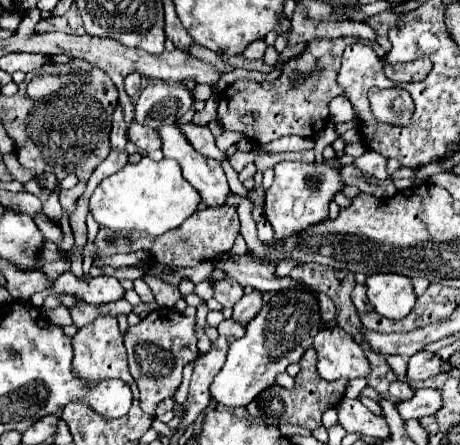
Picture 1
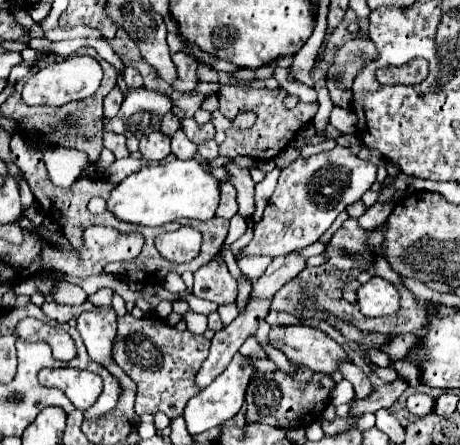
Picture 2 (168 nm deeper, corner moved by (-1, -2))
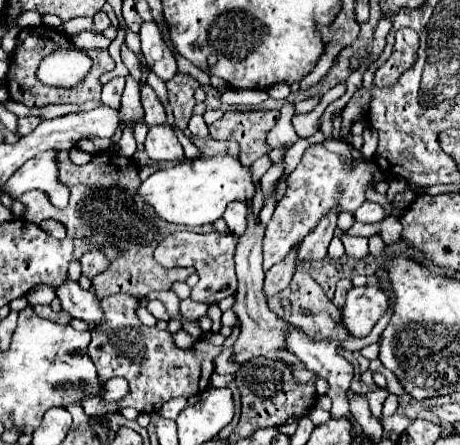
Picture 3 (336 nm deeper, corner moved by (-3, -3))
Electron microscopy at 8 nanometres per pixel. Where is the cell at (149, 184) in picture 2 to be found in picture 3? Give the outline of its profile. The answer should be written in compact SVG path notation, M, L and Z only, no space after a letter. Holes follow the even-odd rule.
M217 155L213 159L203 157L153 173L141 183L139 195L153 205L161 219L177 225L197 227L217 221L225 207L233 201L251 201L255 195L255 183L251 177L251 167L243 165L233 155Z

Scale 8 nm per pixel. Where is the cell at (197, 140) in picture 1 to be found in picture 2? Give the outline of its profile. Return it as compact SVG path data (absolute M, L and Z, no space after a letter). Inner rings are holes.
M167 114L161 124L161 132L167 136L173 136L177 130L181 130L181 120L175 114Z

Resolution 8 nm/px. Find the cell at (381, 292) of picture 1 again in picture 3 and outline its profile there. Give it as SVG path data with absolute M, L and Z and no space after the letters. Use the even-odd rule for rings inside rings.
M377 285L353 287L341 309L341 323L351 337L367 337L387 307L389 297Z

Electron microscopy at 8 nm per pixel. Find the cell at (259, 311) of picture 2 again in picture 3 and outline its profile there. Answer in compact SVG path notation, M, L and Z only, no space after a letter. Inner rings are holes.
M295 245L283 261L273 265L265 273L265 293L267 295L275 295L277 291L283 291L289 285L295 269L297 269L297 249L299 249L299 245Z

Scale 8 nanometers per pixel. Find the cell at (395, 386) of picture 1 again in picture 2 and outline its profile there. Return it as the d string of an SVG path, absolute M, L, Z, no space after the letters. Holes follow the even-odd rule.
M411 394L407 398L407 408L417 414L417 416L425 416L425 414L431 414L433 410L433 398L427 396L427 394Z

